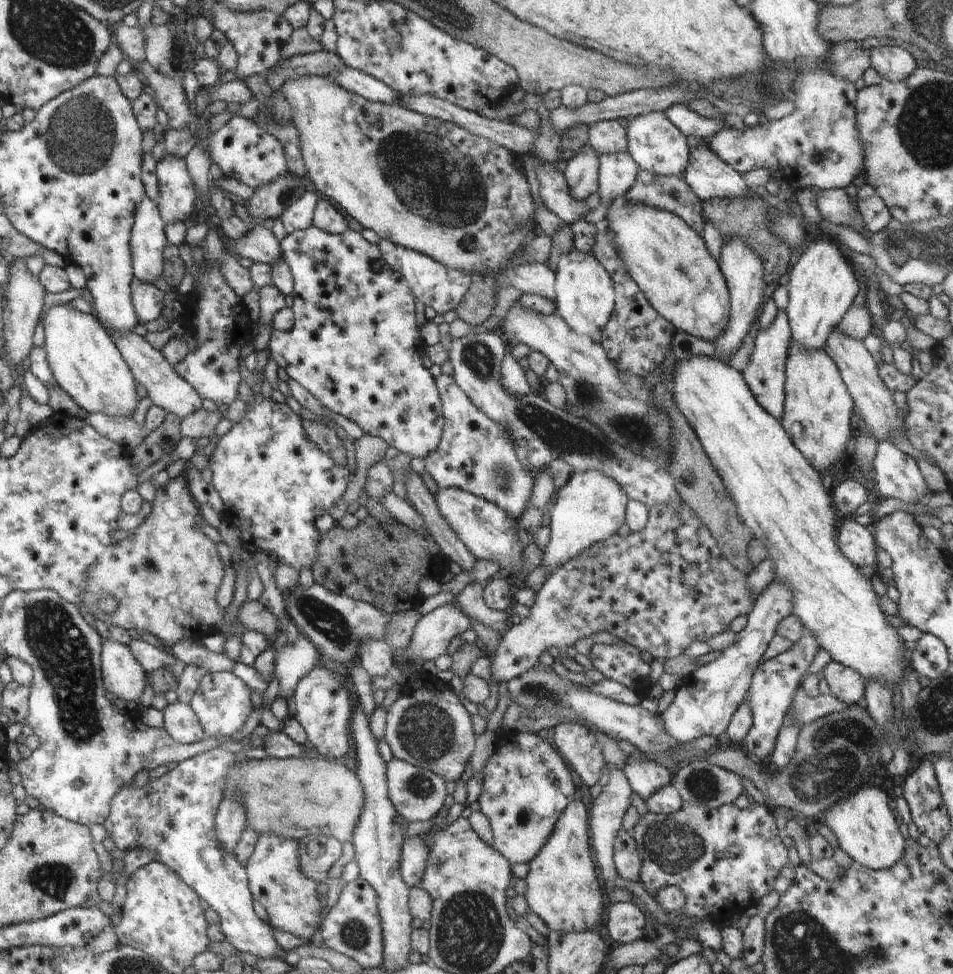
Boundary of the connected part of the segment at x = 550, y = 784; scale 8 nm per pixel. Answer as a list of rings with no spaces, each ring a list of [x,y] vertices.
[[[501,734],[497,738],[496,752],[490,756],[486,766],[482,768],[482,774],[484,774],[482,794],[477,801],[482,814],[486,816],[492,828],[493,848],[502,854],[510,865],[532,862],[534,856],[540,852],[540,848],[548,842],[560,814],[570,802],[577,798],[572,775],[566,767],[565,760],[551,744],[540,738],[538,734]]]

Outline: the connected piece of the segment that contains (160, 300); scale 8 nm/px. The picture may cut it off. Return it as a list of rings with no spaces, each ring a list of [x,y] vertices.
[[[133,277],[130,282],[131,304],[133,305],[135,314],[141,323],[151,322],[153,317],[160,316],[165,306],[165,293],[154,284],[142,282],[138,278]]]

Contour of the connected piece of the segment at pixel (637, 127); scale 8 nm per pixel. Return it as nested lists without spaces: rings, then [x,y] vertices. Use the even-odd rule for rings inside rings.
[[[662,112],[636,116],[629,122],[628,128],[625,129],[627,152],[638,164],[638,168],[652,172],[656,176],[678,176],[680,178],[690,160],[687,138],[684,134]]]

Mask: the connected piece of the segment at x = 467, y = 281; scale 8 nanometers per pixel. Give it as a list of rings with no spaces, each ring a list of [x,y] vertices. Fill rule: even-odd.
[[[383,239],[379,240],[376,246],[382,254],[382,262],[406,280],[415,300],[420,300],[425,307],[434,309],[437,315],[455,310],[458,304],[464,300],[468,288],[472,286],[473,278],[468,274],[464,274],[462,270],[456,270],[456,268],[448,268],[426,254],[420,254],[416,250]]]

